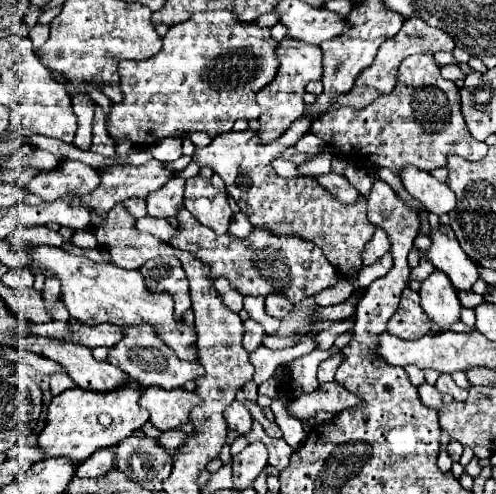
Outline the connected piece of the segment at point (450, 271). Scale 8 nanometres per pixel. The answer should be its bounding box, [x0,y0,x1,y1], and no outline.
[424,224,478,290]

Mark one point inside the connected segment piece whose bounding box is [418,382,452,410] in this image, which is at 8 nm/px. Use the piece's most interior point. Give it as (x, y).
(430, 397)

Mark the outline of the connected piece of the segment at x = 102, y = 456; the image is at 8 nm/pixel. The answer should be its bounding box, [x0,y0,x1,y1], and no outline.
[76,448,114,478]

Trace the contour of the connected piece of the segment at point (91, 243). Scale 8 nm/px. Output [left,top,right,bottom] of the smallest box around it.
[72,230,98,248]

